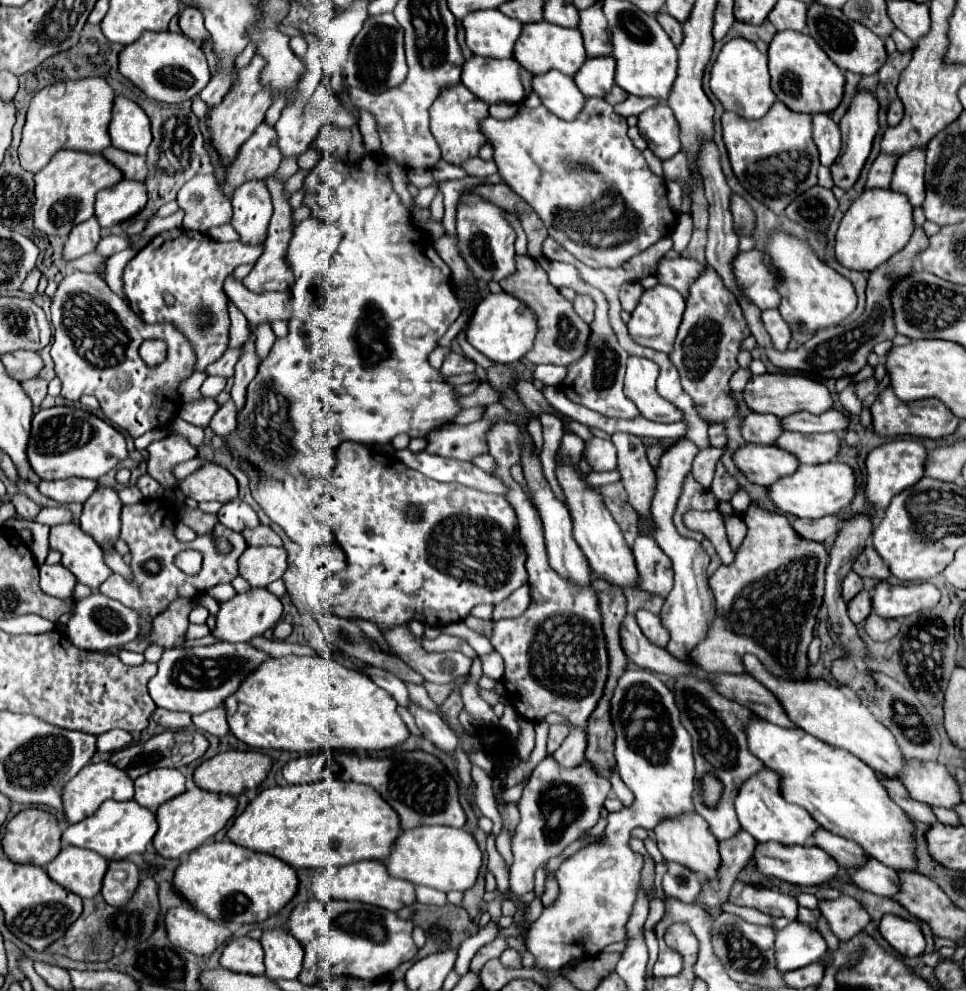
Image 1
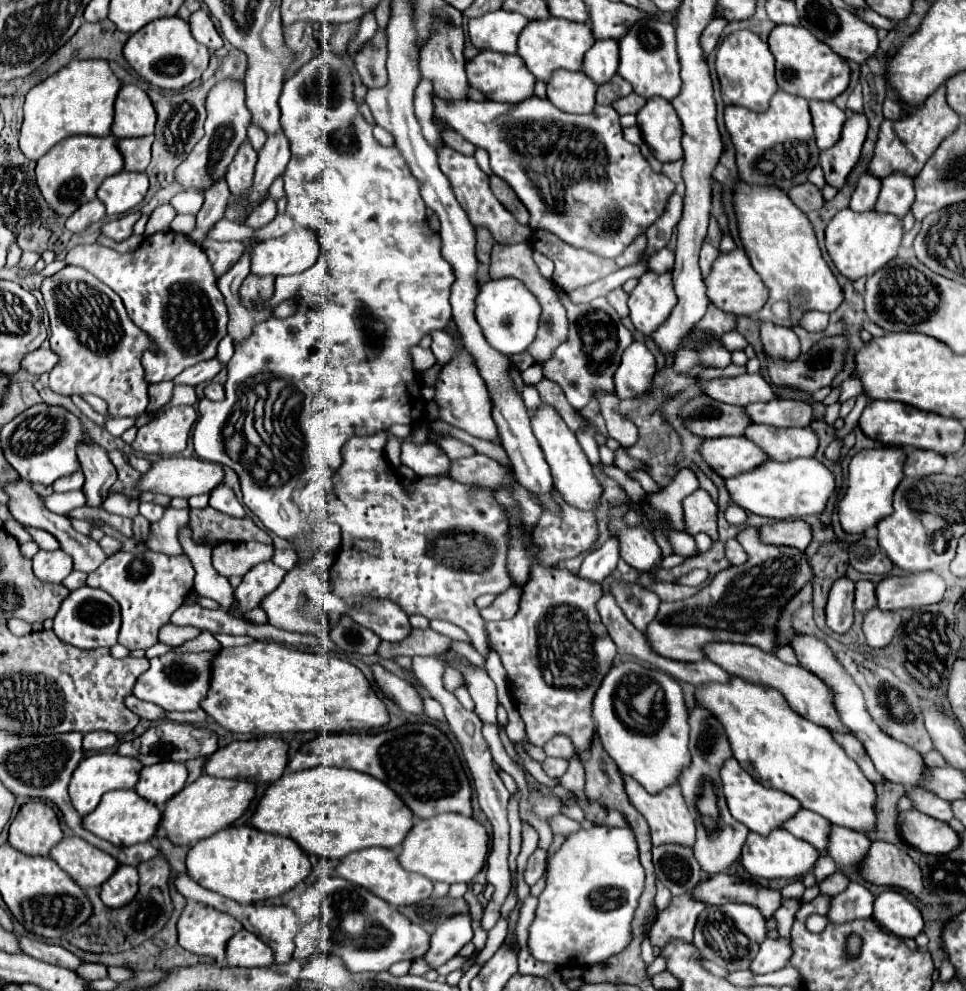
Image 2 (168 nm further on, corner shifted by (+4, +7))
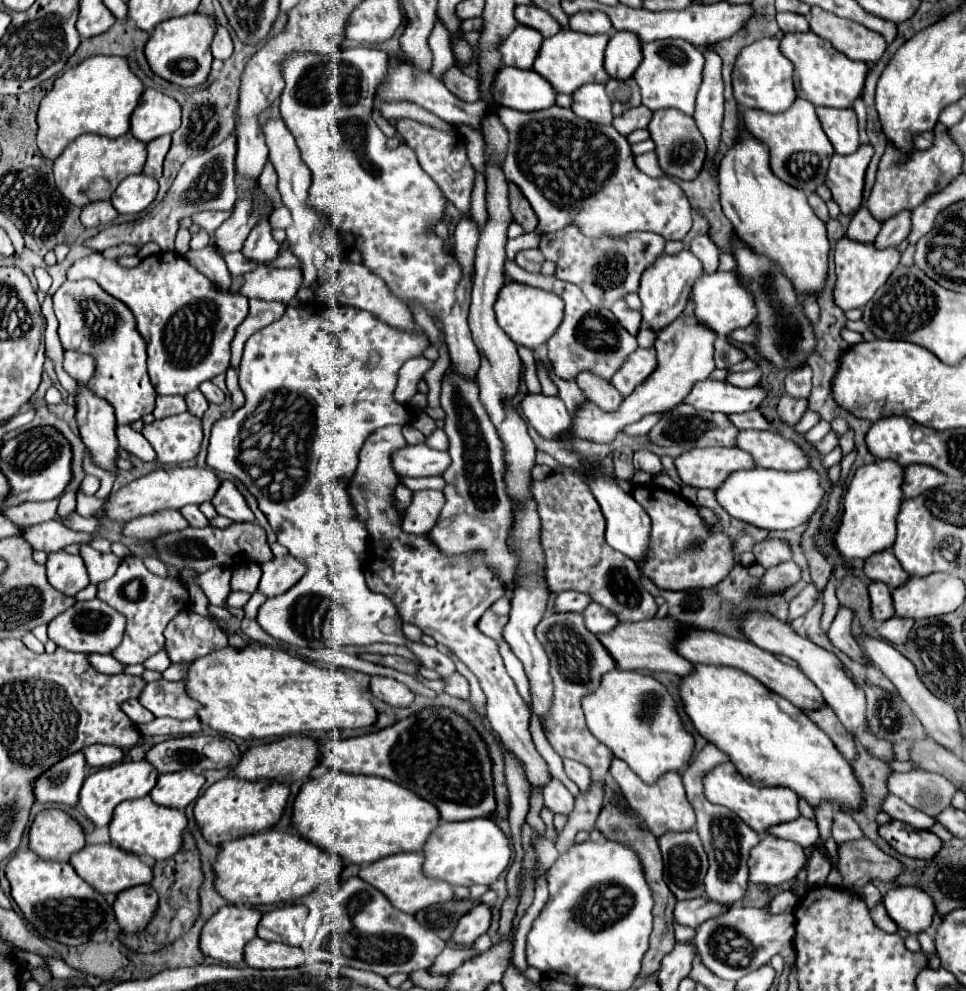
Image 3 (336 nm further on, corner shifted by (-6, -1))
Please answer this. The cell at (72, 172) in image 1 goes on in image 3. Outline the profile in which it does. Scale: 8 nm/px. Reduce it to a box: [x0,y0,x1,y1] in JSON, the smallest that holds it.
[53,132,147,206]

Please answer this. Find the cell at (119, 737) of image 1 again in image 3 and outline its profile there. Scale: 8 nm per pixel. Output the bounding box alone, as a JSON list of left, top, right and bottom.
[81,744,123,768]

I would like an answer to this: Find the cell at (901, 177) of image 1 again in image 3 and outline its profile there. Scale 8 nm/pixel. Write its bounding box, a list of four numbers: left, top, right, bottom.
[875,212,911,250]

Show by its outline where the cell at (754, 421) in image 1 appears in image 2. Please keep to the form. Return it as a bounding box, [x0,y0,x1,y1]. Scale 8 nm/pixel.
[681,396,753,438]

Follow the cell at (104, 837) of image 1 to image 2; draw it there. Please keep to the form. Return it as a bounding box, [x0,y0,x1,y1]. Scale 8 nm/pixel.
[83,790,161,846]

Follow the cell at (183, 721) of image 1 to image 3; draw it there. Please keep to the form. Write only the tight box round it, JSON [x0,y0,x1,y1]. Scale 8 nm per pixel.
[121,698,155,724]

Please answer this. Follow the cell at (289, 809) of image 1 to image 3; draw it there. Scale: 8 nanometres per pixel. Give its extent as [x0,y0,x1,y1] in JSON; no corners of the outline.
[293,770,441,864]

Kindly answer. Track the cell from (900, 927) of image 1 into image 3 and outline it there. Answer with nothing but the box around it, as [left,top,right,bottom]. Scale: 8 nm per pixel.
[883,886,933,934]

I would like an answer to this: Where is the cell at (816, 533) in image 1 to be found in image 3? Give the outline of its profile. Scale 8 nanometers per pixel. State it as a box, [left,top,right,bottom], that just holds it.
[753,540,791,568]

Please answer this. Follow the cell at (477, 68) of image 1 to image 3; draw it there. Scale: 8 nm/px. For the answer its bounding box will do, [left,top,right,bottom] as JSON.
[493,66,557,112]

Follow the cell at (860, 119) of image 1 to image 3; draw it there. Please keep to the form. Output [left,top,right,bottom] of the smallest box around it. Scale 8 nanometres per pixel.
[825,144,873,214]

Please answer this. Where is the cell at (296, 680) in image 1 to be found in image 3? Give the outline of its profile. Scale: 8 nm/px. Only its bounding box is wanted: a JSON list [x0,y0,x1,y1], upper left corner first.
[183,640,377,740]

